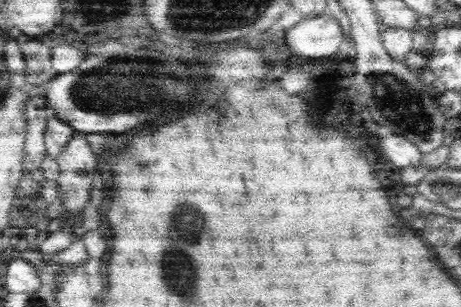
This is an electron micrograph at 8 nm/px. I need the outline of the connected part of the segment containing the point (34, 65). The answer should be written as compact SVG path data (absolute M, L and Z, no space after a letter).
M28 40L16 45L21 47L22 55L25 56L26 79L29 83L32 85L43 85L44 82L49 80L49 78L54 78L57 76L51 66L52 49L47 45L47 43L43 43L41 40Z

